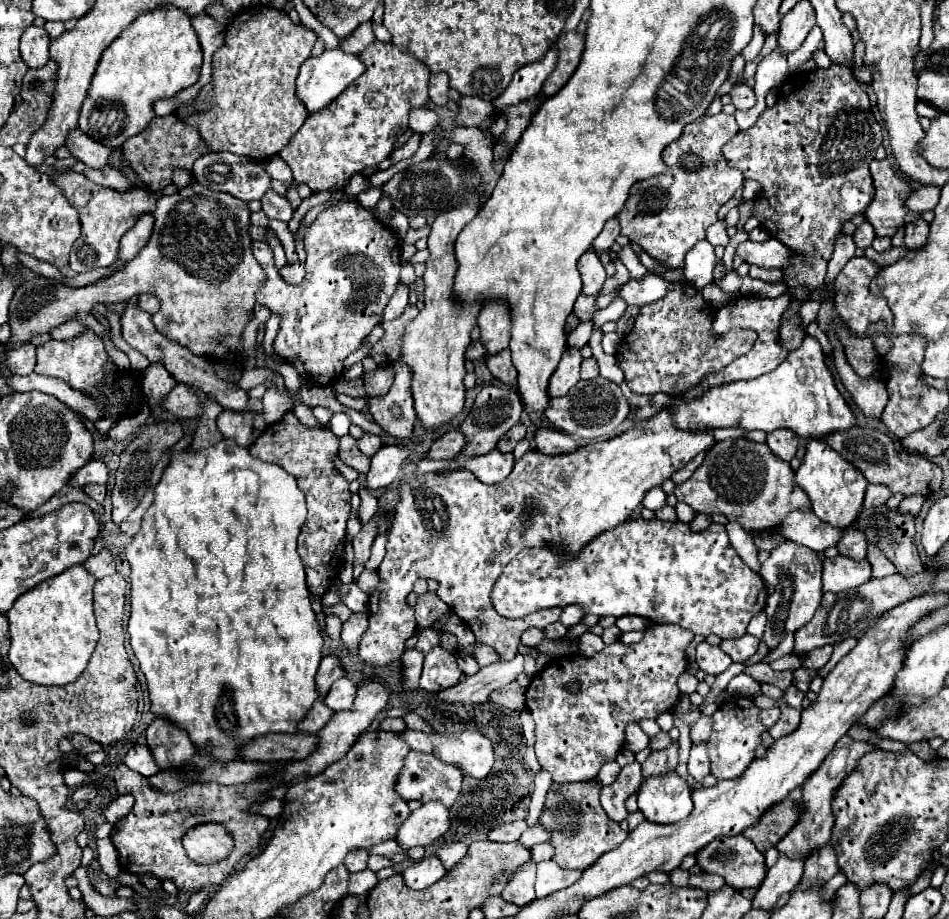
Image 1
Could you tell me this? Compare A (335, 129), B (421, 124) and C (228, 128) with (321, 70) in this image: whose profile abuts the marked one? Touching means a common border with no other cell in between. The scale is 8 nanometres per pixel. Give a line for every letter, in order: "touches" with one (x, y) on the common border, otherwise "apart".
A: touches (345, 89)
B: apart
C: touches (295, 88)

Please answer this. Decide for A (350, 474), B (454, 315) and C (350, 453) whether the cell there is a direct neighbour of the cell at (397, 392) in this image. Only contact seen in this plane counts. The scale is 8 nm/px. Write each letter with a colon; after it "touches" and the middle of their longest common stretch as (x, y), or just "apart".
A: apart
B: touches (410, 387)
C: apart

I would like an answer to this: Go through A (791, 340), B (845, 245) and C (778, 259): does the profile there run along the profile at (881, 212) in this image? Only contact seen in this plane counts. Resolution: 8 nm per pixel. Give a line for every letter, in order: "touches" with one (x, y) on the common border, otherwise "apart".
A: touches (873, 185)
B: apart
C: apart

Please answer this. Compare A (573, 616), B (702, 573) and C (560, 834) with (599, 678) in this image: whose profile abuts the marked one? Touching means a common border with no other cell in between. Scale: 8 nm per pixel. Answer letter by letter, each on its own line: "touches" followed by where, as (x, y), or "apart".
A: apart
B: touches (673, 624)
C: touches (573, 782)

